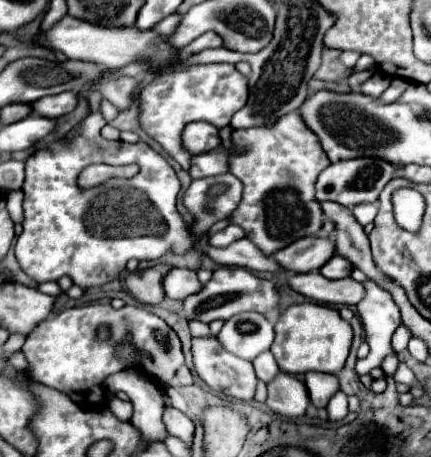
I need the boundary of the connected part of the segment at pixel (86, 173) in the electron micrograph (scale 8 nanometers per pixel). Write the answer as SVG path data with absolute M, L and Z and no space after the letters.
M90 165L86 167L80 175L78 175L78 187L80 189L92 189L112 177L134 177L134 165L126 165L126 167L110 167L110 165Z

